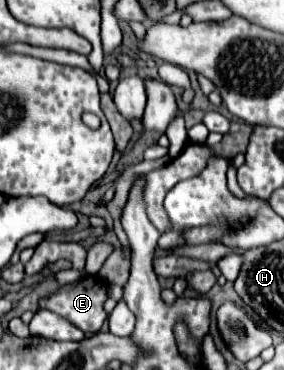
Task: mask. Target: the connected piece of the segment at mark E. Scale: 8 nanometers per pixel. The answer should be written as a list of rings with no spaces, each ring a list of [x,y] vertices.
[[[87,276],[61,286],[47,298],[41,298],[39,308],[59,314],[85,334],[95,334],[107,320],[103,307],[106,299],[107,282],[99,276]]]

